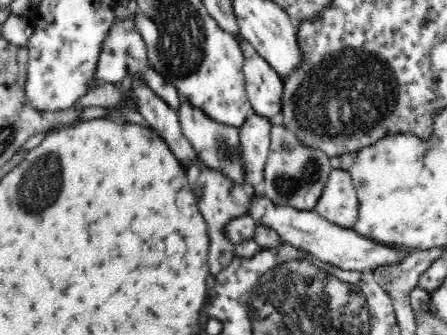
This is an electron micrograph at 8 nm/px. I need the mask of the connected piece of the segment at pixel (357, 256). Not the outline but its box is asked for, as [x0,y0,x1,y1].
[247,192,411,271]

